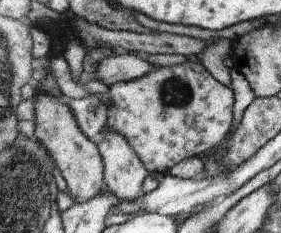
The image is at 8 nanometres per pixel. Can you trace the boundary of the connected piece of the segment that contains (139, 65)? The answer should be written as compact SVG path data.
M113 53L98 63L95 69L95 79L110 87L115 83L127 82L146 75L154 68L158 67L154 67L136 55Z

